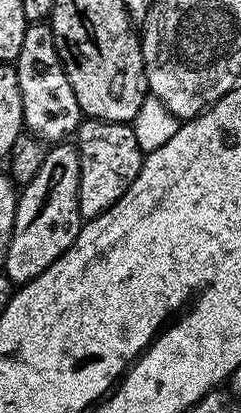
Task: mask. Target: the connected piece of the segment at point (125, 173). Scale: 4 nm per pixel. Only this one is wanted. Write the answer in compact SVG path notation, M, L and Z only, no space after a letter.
M92 118L79 122L76 145L80 156L80 184L78 185L78 210L83 219L89 220L110 210L112 204L128 192L132 180L142 167L144 152L136 144L133 125L124 122L101 122Z

